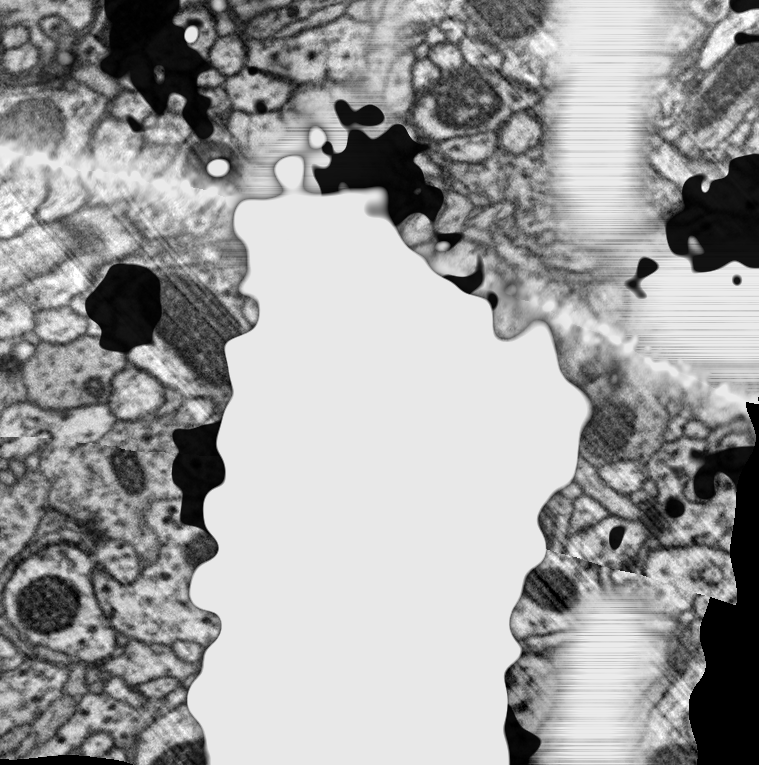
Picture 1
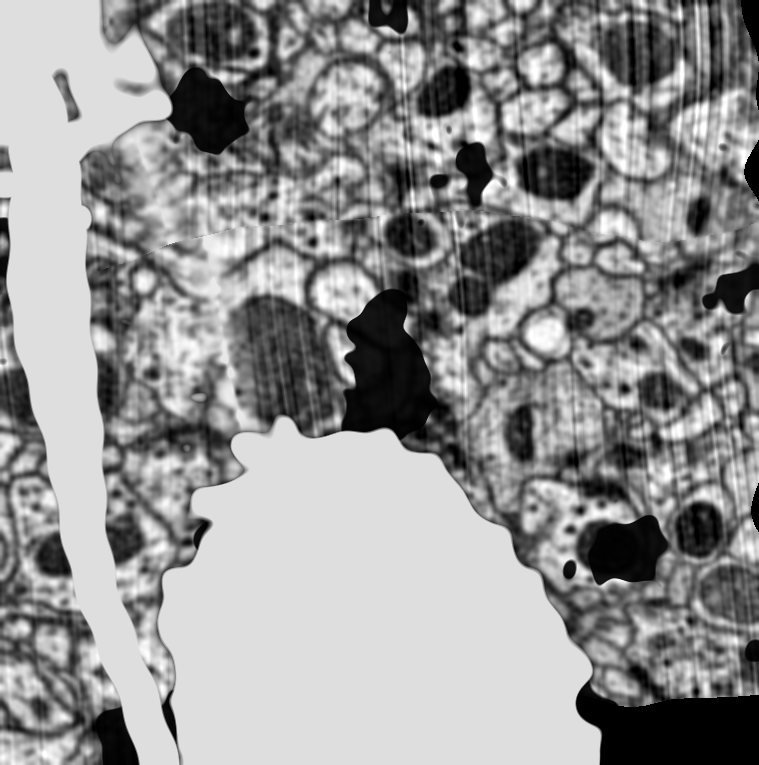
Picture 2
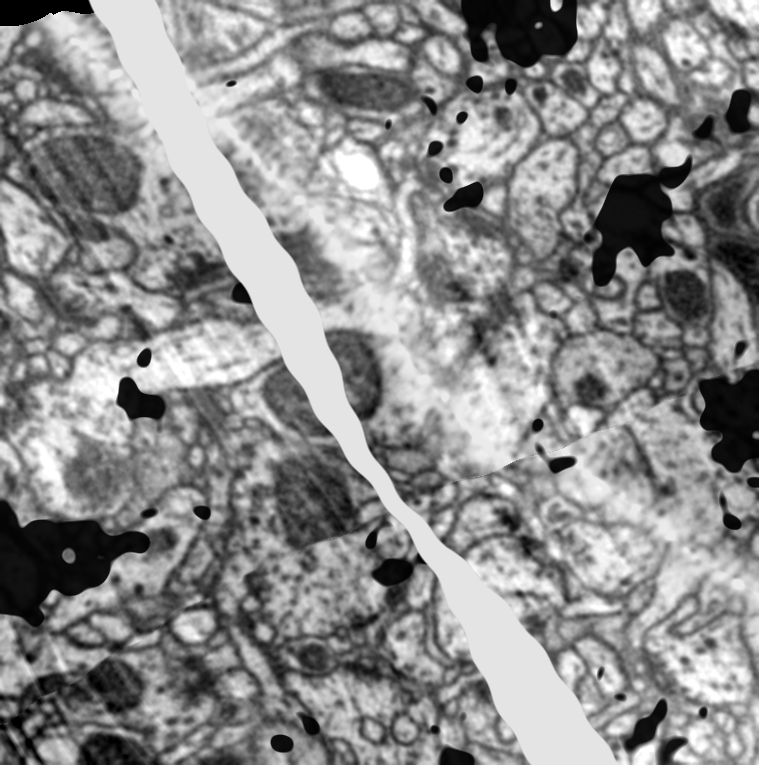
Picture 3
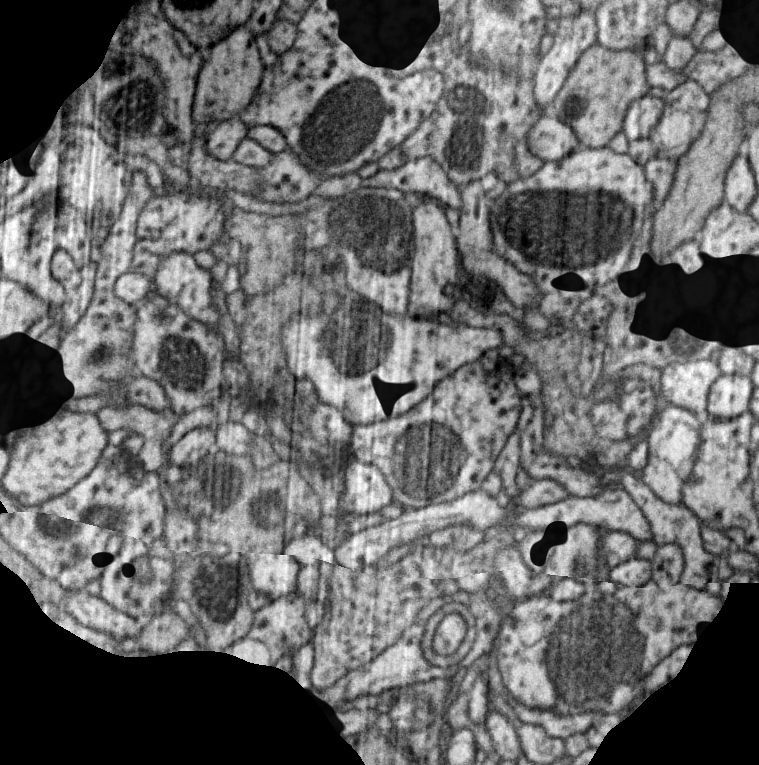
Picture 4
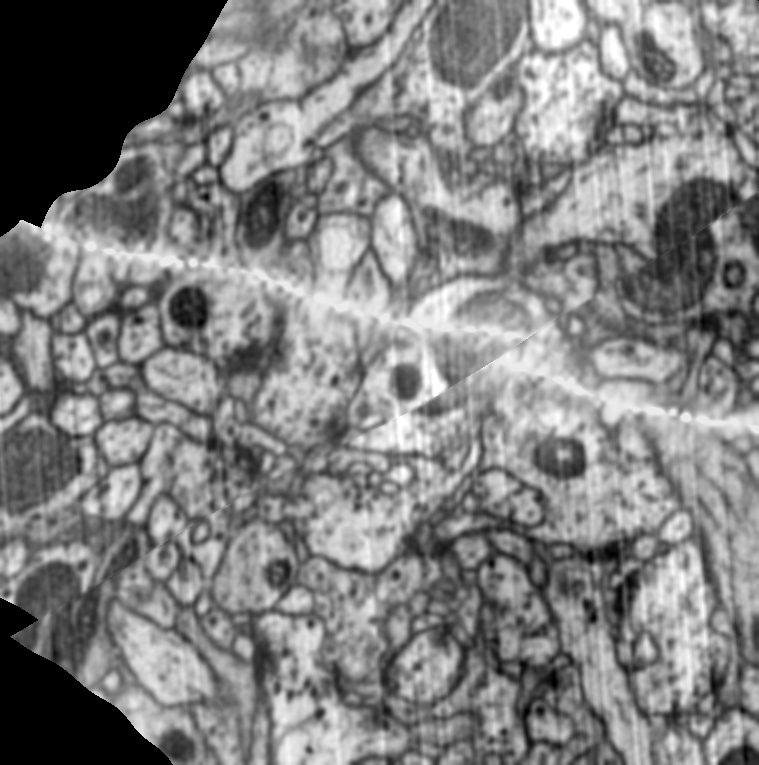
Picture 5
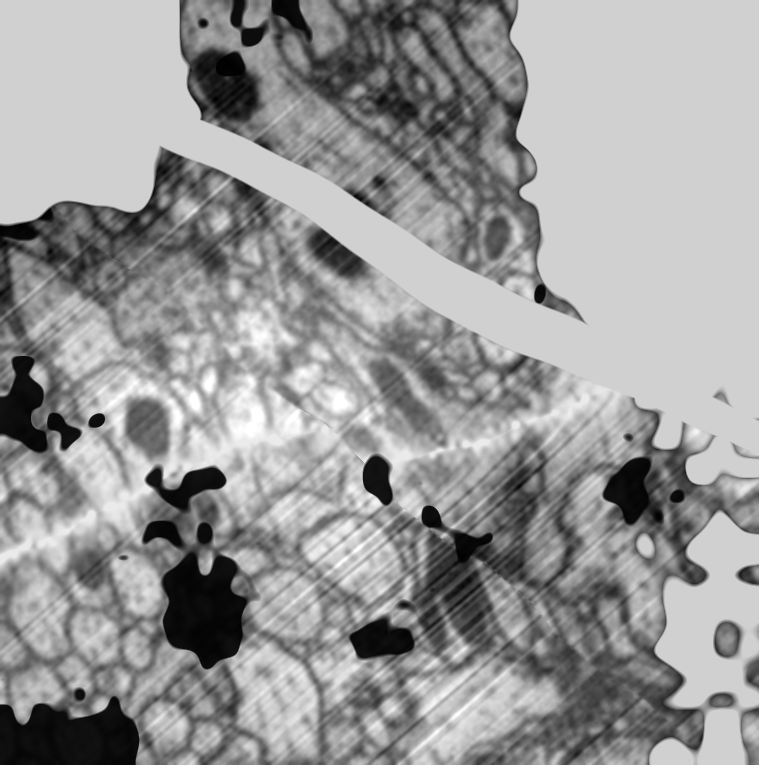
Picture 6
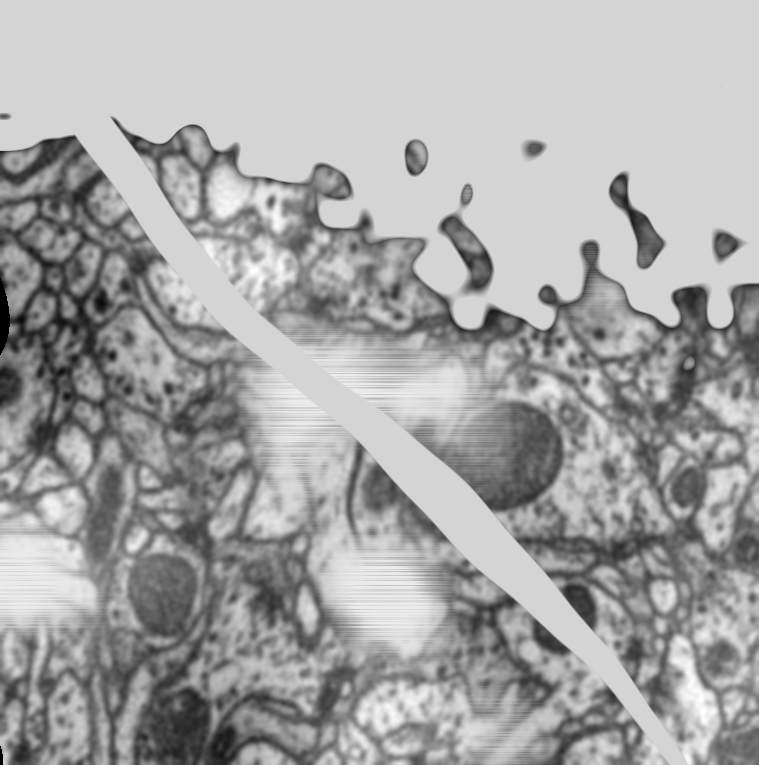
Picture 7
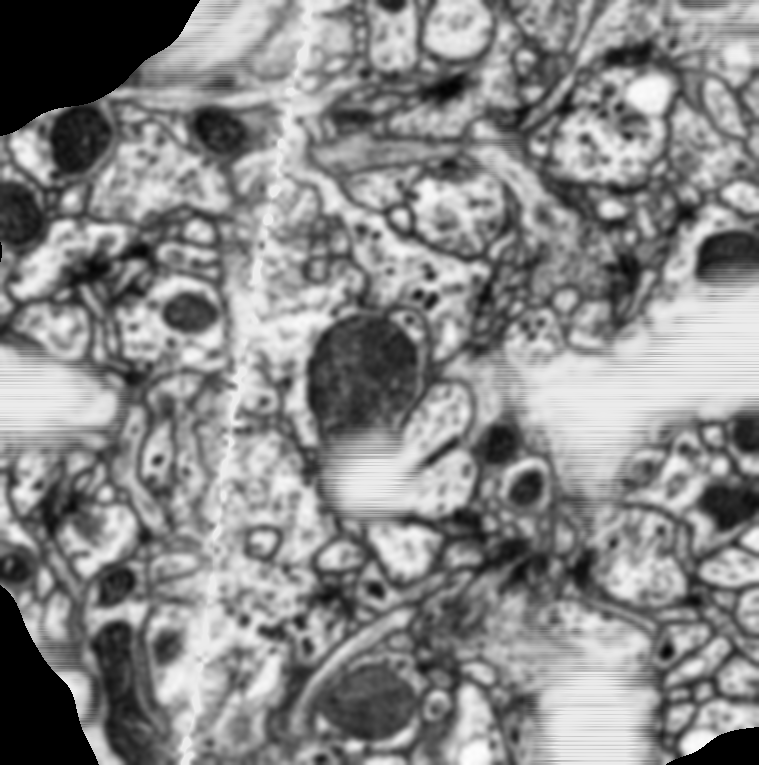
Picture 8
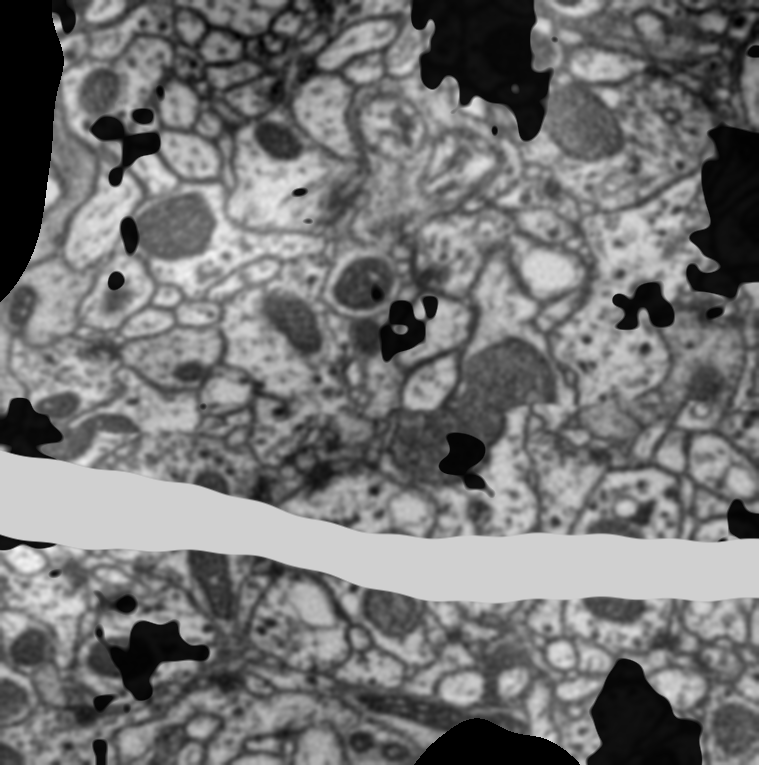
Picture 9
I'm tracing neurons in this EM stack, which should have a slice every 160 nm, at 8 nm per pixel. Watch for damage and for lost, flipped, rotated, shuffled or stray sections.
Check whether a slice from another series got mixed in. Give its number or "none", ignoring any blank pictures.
6

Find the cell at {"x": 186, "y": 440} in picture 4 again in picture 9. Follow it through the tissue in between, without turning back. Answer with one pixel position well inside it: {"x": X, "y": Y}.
{"x": 713, "y": 463}

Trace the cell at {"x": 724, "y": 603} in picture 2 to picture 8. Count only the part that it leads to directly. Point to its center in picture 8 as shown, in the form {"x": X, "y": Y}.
{"x": 734, "y": 56}

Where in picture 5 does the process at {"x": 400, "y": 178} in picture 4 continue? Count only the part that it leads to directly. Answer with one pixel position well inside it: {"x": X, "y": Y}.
{"x": 365, "y": 528}

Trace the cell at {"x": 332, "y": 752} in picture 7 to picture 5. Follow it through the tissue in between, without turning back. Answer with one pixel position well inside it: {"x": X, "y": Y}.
{"x": 615, "y": 61}

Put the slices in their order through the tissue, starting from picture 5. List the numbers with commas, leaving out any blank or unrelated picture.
5, 3, 7, 8, 9, 2, 1, 4

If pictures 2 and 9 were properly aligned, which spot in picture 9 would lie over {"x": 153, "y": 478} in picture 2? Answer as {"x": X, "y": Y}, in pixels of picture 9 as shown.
{"x": 593, "y": 488}

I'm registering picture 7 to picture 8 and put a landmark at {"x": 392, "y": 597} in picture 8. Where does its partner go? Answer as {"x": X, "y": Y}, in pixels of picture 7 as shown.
{"x": 255, "y": 539}

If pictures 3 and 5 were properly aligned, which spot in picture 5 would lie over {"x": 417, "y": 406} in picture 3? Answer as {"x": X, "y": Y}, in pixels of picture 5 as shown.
{"x": 406, "y": 442}

